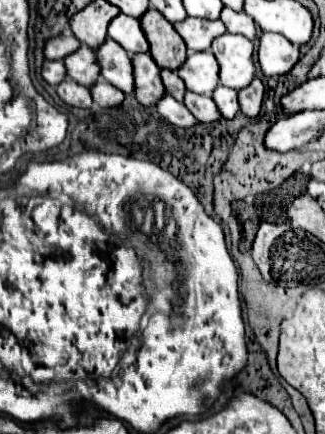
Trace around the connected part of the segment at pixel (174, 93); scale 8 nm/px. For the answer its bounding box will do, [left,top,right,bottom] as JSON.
[159,69,185,101]

